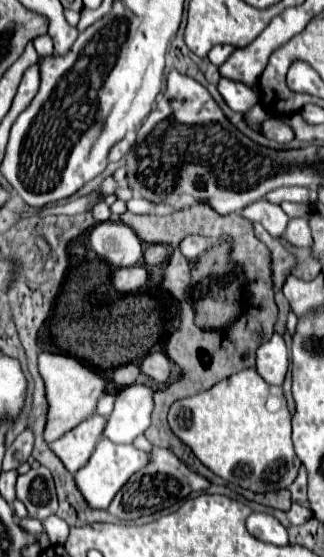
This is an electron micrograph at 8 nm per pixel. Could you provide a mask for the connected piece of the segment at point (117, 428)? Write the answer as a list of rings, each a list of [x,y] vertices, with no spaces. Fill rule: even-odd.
[[[146,385],[122,387],[116,395],[114,409],[106,419],[104,437],[112,443],[132,443],[150,425],[152,391]]]

